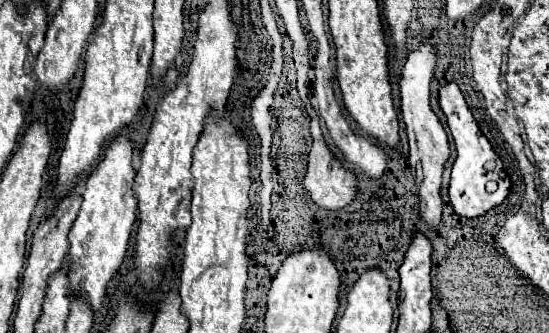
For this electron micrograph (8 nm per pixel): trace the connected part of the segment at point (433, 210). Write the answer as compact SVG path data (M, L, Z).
M415 40L413 48L407 54L407 60L401 70L401 114L407 126L407 136L409 136L409 166L419 182L419 196L421 196L421 218L429 226L437 226L441 222L441 174L443 174L443 164L449 158L449 142L447 142L447 132L443 130L437 114L433 112L429 98L431 98L431 80L433 80L433 70L437 64L437 50L425 42L425 40Z

